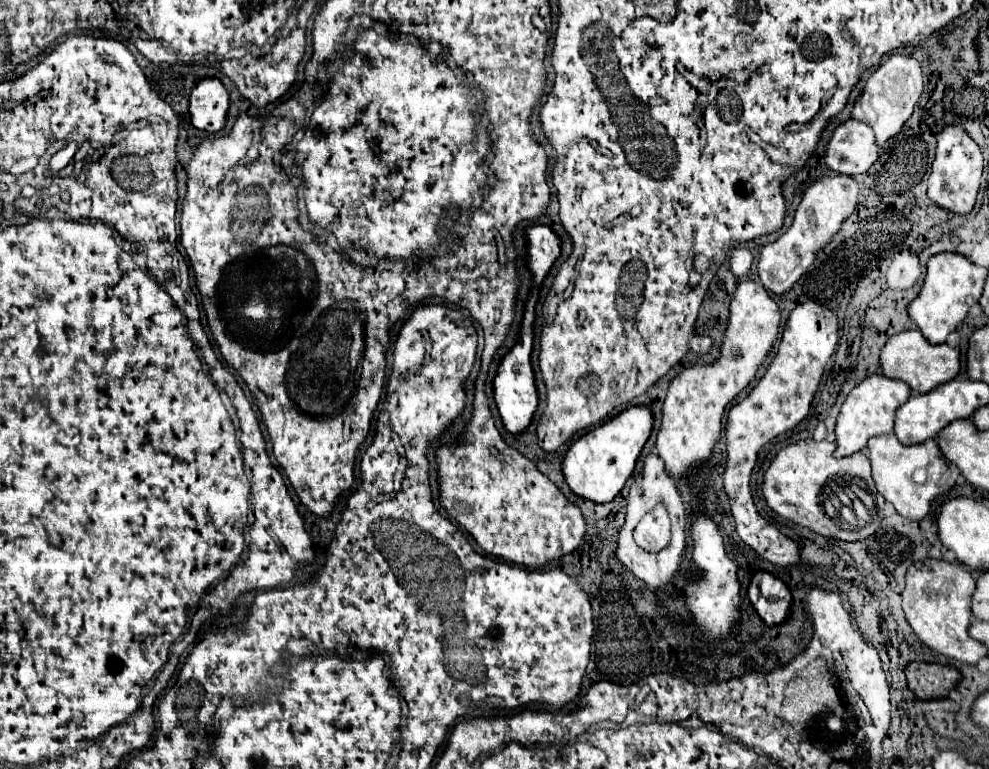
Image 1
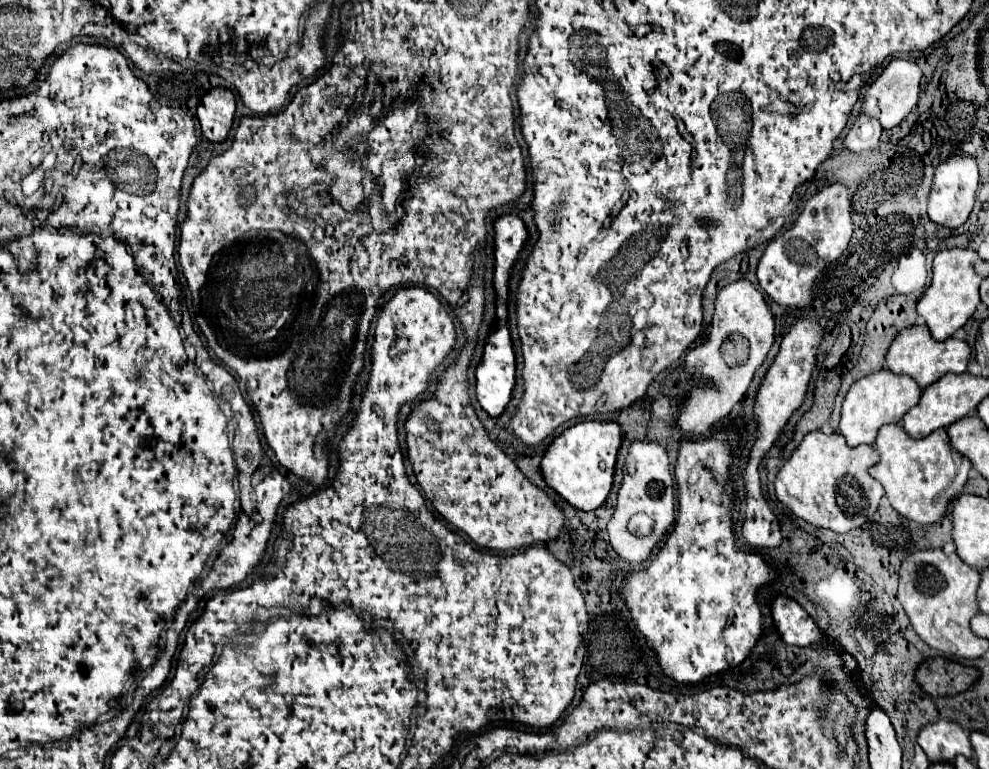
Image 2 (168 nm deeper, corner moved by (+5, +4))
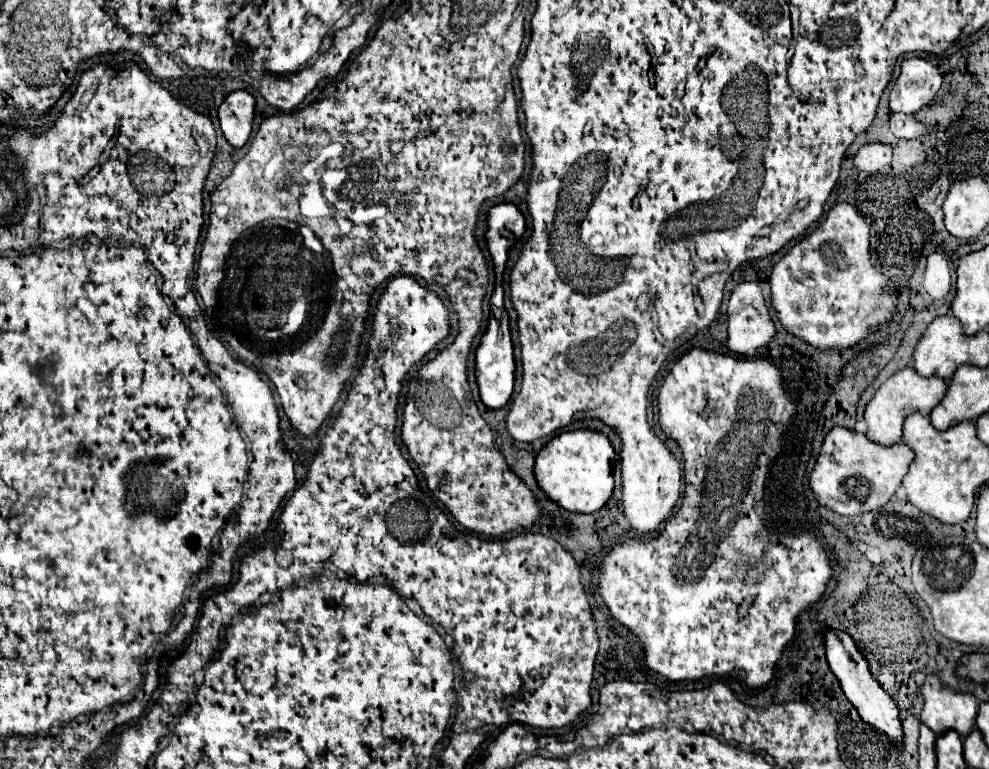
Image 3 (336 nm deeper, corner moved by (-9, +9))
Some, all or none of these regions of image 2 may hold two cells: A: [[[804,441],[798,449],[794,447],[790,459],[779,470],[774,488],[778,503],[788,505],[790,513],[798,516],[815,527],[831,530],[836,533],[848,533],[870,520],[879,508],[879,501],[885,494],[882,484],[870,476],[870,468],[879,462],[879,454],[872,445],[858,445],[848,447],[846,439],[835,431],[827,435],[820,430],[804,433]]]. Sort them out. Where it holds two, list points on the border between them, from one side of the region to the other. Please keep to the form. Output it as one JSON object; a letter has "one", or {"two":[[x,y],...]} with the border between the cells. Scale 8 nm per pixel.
{"A":"one"}

